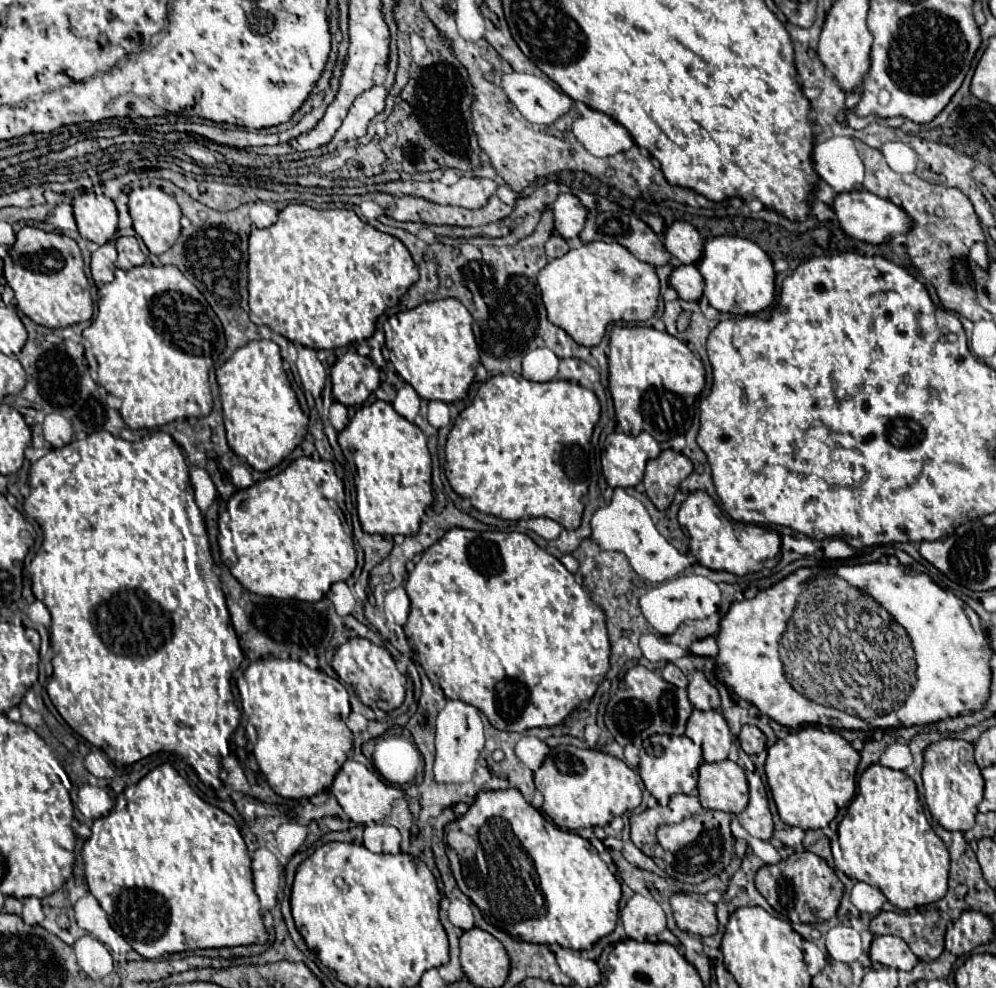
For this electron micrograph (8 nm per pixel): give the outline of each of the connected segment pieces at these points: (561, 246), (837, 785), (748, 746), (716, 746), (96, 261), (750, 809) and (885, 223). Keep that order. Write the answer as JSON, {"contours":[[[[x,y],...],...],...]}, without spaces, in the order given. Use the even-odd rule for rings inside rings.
{"contours":[[[[553,232],[550,235],[550,239],[548,239],[548,243],[546,243],[546,255],[548,255],[548,259],[556,259],[556,257],[564,255],[570,249],[568,243],[566,243],[566,239],[560,237],[558,233]]],[[[804,727],[796,733],[788,733],[784,739],[778,739],[770,749],[766,757],[766,777],[772,791],[772,799],[776,803],[778,815],[782,823],[790,827],[800,827],[804,831],[808,829],[824,829],[838,813],[838,809],[846,807],[856,791],[856,767],[858,767],[860,755],[852,749],[852,745],[830,729],[820,727]]],[[[744,725],[740,735],[738,735],[738,741],[740,741],[740,747],[748,753],[748,755],[756,755],[760,751],[766,749],[766,737],[764,733],[754,727],[754,725]]],[[[694,709],[686,723],[686,735],[696,739],[704,751],[704,761],[716,763],[728,757],[732,733],[722,713]]],[[[108,241],[104,245],[100,245],[94,253],[92,253],[92,277],[96,285],[104,285],[110,283],[114,279],[114,269],[116,269],[116,247],[114,241]]],[[[747,772],[747,780],[750,783],[750,801],[742,813],[738,813],[740,825],[756,839],[768,841],[774,833],[772,815],[768,809],[768,797],[762,779],[756,772]]],[[[850,191],[844,195],[836,195],[830,203],[842,231],[858,241],[866,241],[866,243],[884,243],[890,241],[894,235],[904,235],[910,229],[910,217],[896,207],[892,201],[882,199],[870,191]]]]}

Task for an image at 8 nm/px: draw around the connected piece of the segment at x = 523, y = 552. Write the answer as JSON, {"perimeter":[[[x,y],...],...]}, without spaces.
{"perimeter":[[[450,529],[440,537],[430,549],[426,549],[416,563],[404,585],[410,597],[410,615],[404,625],[404,633],[412,645],[419,664],[434,685],[438,685],[448,699],[460,699],[472,703],[480,709],[488,721],[502,731],[526,731],[532,727],[554,727],[560,725],[570,711],[574,711],[582,701],[590,701],[598,685],[604,681],[610,663],[610,641],[606,635],[604,611],[590,599],[588,591],[574,581],[574,575],[546,549],[540,549],[526,533],[494,533],[494,531],[470,531],[470,529]]]}

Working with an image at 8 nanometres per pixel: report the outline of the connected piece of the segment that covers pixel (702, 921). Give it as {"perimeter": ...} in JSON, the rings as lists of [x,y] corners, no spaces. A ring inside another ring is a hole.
{"perimeter":[[[676,893],[670,897],[676,925],[682,931],[696,933],[700,937],[714,935],[718,931],[716,907],[706,899],[694,899],[686,893]]]}

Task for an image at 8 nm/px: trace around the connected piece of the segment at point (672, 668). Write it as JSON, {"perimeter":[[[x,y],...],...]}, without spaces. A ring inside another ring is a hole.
{"perimeter":[[[666,663],[666,665],[662,667],[662,677],[664,677],[668,683],[672,683],[672,685],[676,685],[676,687],[682,687],[682,689],[688,685],[686,675],[684,675],[674,663]]]}

